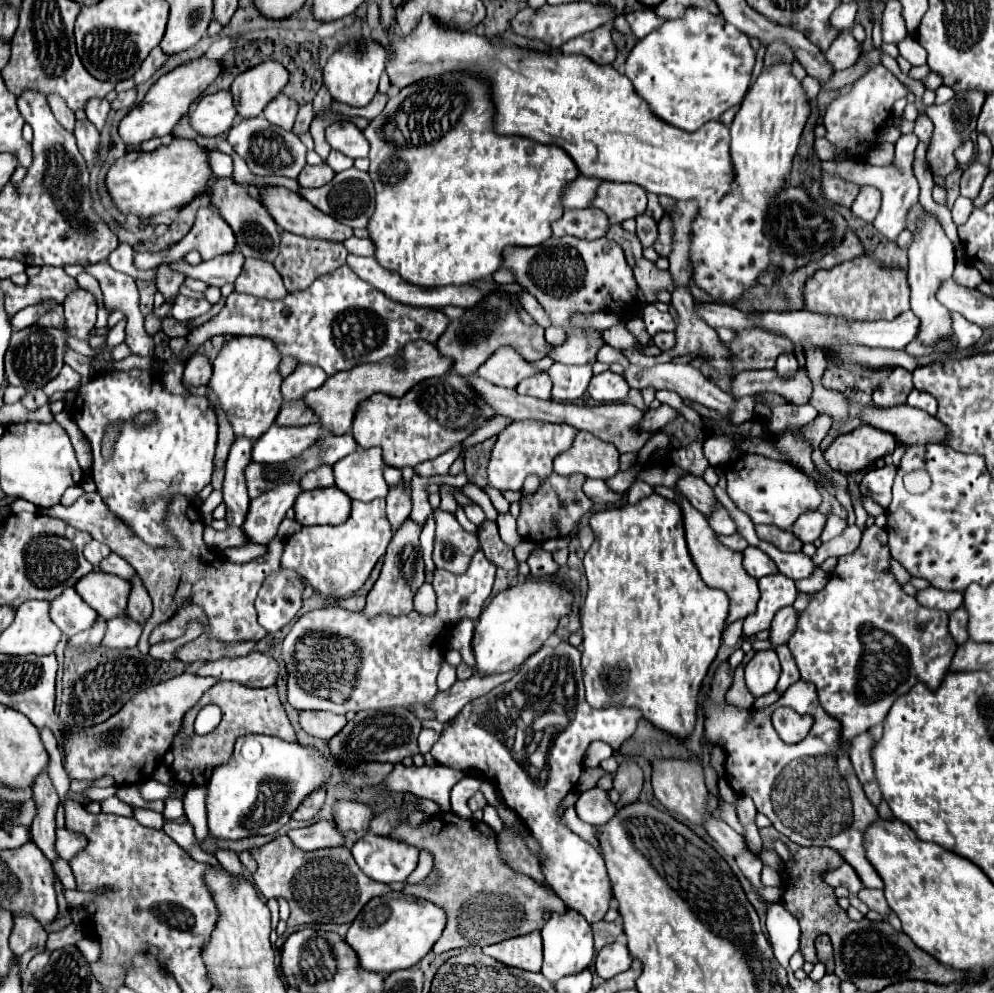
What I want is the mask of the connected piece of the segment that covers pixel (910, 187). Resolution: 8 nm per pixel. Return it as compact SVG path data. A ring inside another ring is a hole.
M903 134L897 142L895 142L895 156L893 162L887 166L869 166L869 164L859 164L853 166L853 162L841 162L841 164L833 164L833 162L823 162L823 170L829 174L837 174L841 176L841 180L849 180L853 184L871 184L875 188L879 188L881 192L881 210L873 222L873 226L889 240L897 240L899 232L905 228L905 216L907 210L919 200L919 184L917 178L913 174L913 158L915 158L915 148L917 148L919 140L915 138L915 134Z

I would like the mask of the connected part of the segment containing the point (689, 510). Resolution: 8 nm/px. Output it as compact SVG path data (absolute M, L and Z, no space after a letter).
M679 494L679 504L683 510L683 520L685 520L685 534L687 534L687 546L689 546L689 554L691 560L695 564L695 568L699 570L699 576L703 578L703 582L707 582L707 586L711 588L721 588L727 596L729 596L729 616L727 616L727 624L733 624L735 620L747 618L749 614L755 612L757 600L759 600L759 588L757 588L757 580L753 576L749 576L741 562L743 562L743 554L725 548L717 538L715 532L711 530L711 526L707 526L707 518L703 514L699 514L689 502L687 498L683 498Z

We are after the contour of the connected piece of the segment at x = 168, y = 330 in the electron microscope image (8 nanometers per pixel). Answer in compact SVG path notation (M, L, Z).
M165 317L162 320L163 331L169 338L186 337L189 332L189 321L178 322L173 317Z

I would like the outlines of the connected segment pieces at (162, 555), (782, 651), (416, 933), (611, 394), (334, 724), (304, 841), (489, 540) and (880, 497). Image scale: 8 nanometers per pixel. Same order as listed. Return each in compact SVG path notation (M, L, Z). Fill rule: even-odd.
M93 492L93 494L83 494L75 504L63 506L55 504L51 508L45 508L45 514L57 520L63 520L65 524L83 530L91 534L91 538L107 544L115 554L125 558L135 572L141 576L151 600L153 600L153 614L145 622L143 634L139 638L139 652L147 654L149 652L149 634L153 632L155 626L161 622L169 620L181 604L193 602L193 604L203 604L203 610L209 618L209 628L211 636L221 642L247 642L247 640L261 640L267 632L265 628L257 622L257 612L255 612L255 598L259 592L259 586L263 584L263 578L271 574L271 570L279 570L279 560L283 554L283 540L275 538L269 546L267 552L251 560L247 564L231 564L223 562L221 556L211 552L205 542L203 542L203 520L199 516L199 510L181 494L177 494L169 504L167 504L167 518L165 526L169 534L175 538L175 544L171 548L163 546L149 546L131 530L127 530L127 524L119 520L111 510L107 510L103 498Z
M783 644L783 646L777 646L777 654L779 654L779 660L781 660L781 678L779 678L779 682L777 682L777 690L783 694L791 684L795 684L801 676L799 676L799 668L797 668L797 664L795 664L795 660L793 660L793 656L791 656L791 652L789 652L789 648L787 648L787 644Z
M391 894L367 902L367 906L349 926L345 942L357 952L357 960L363 970L391 974L395 970L405 970L419 964L419 960L437 942L439 934L443 932L443 926L445 914L433 902Z
M607 370L591 378L587 392L597 402L625 402L629 384L625 382L623 376Z
M317 710L299 712L299 722L307 734L311 734L315 738L323 738L323 740L333 738L347 724L345 716L331 714L331 712L317 712Z
M319 820L317 824L307 826L307 828L289 830L287 836L301 850L317 850L317 848L329 848L329 846L343 844L343 834L333 822L327 822L327 820Z
M485 520L479 530L477 530L479 542L481 542L481 550L487 554L487 558L491 558L491 562L495 562L495 566L505 568L505 570L515 570L517 568L517 560L513 556L513 548L509 548L497 532L497 522L493 520Z
M885 464L881 468L869 470L859 484L861 494L873 498L883 508L887 508L891 504L891 486L893 486L895 474L897 474L897 466L893 464Z

